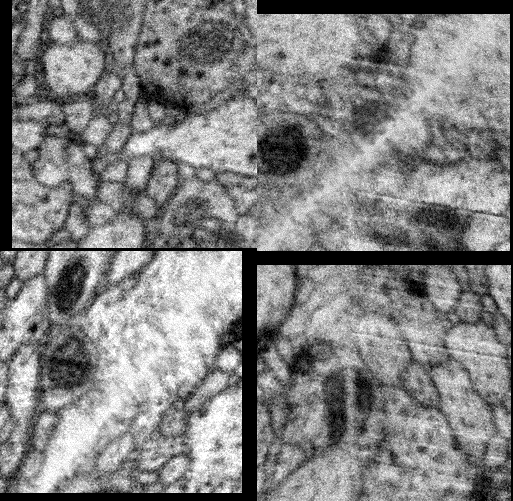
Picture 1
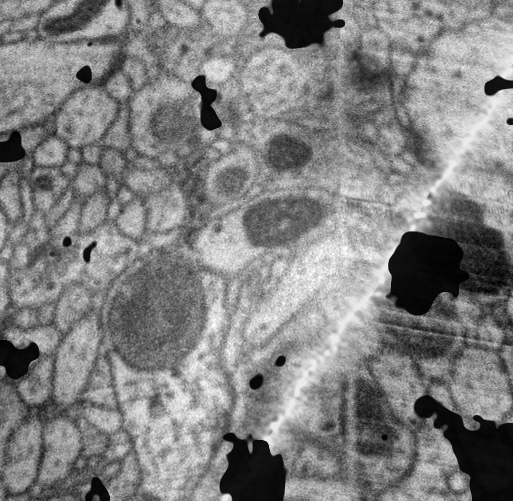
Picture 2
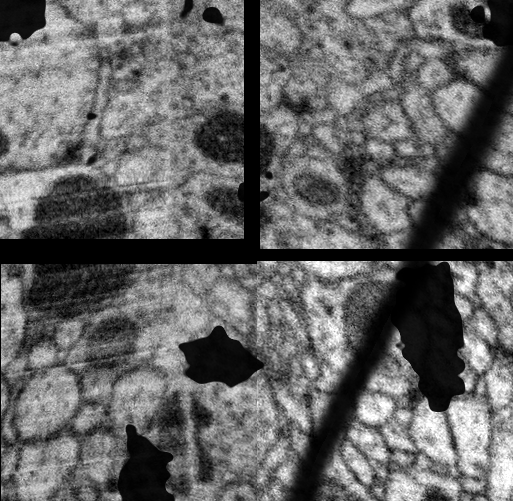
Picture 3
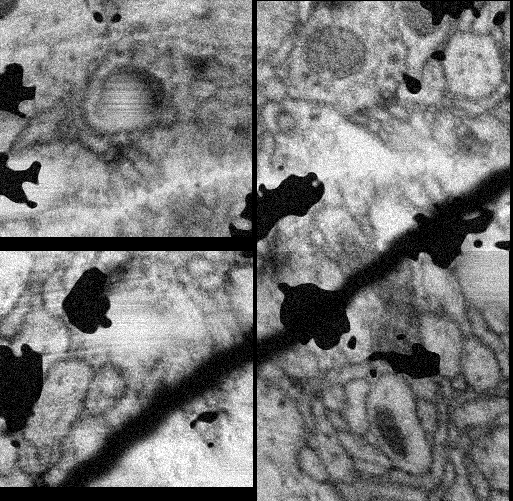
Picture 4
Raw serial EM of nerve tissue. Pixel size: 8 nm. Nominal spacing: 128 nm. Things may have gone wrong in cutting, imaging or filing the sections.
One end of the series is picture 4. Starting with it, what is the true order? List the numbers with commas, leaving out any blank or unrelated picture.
4, 1, 3, 2

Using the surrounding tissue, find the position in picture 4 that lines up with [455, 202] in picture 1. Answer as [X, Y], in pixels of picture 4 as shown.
[78, 199]

